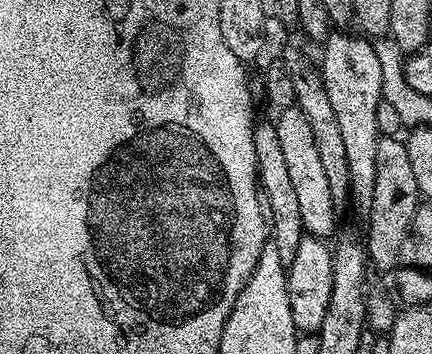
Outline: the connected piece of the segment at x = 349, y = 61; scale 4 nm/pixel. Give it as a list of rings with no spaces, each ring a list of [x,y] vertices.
[[[348,31],[329,32],[322,45],[324,58],[318,61],[318,68],[344,140],[346,164],[350,167],[351,204],[356,204],[360,211],[367,211],[374,199],[374,155],[381,138],[378,131],[378,103],[382,100],[382,67],[378,63],[375,44],[363,35],[355,36],[351,37]]]

